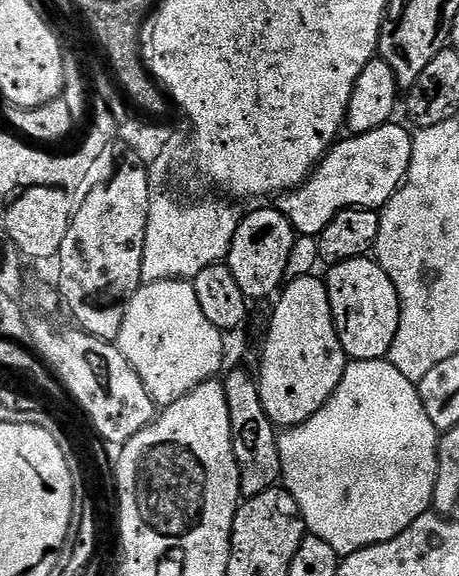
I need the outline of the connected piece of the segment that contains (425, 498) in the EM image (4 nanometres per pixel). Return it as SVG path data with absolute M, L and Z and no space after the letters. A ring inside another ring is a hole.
M388 359L350 360L343 371L343 379L339 379L339 387L335 387L329 402L323 407L319 407L319 411L315 411L315 415L311 415L311 419L286 428L278 436L277 460L281 467L280 480L283 482L284 488L288 489L295 499L295 503L299 503L299 511L305 521L306 530L312 536L323 539L323 543L327 543L327 547L331 547L331 551L335 551L338 558L344 559L360 549L395 539L395 535L407 531L407 527L411 527L411 523L415 523L415 519L419 519L419 515L430 512L437 475L438 438L439 430L433 426L431 419L427 419L427 411L417 393L417 386L411 379L407 379L407 375L401 374Z

